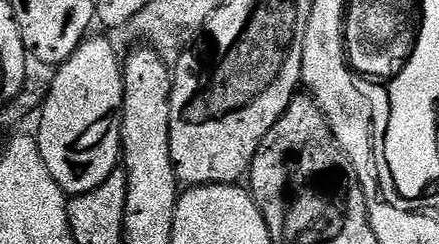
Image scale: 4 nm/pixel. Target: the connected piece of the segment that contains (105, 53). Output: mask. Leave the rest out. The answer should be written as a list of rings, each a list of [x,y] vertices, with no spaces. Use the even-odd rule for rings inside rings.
[[[86,37],[81,47],[69,59],[56,67],[54,83],[51,84],[50,92],[39,109],[41,123],[35,131],[37,147],[43,156],[43,164],[47,172],[51,172],[55,184],[59,184],[59,188],[69,196],[99,188],[99,184],[103,184],[107,176],[111,176],[111,172],[118,169],[121,162],[119,115],[125,95],[123,62],[119,54],[117,58],[116,48],[107,39],[93,37]]]

